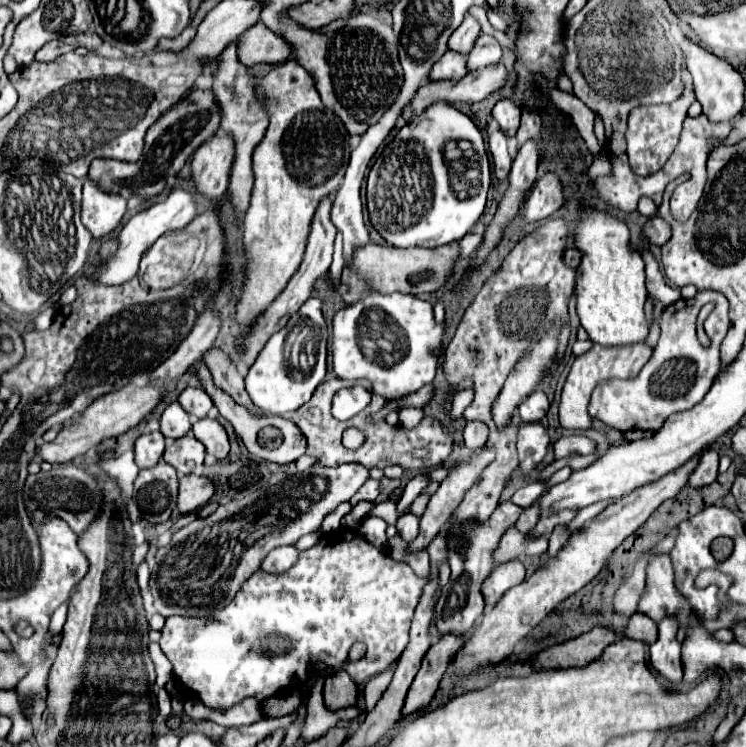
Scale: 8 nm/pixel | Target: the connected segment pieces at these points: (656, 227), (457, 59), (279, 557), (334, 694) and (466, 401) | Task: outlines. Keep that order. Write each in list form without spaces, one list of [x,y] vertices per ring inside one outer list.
[[[652,217],[652,219],[644,225],[644,237],[646,237],[650,243],[664,245],[664,243],[672,237],[672,229],[670,229],[670,225],[668,225],[662,217]]]
[[[446,51],[446,55],[442,55],[430,75],[428,81],[458,81],[466,75],[466,55],[456,55],[456,51]]]
[[[288,545],[288,547],[276,547],[274,551],[270,551],[266,555],[266,559],[262,559],[260,569],[266,571],[266,573],[282,573],[290,565],[294,565],[294,559],[298,559],[296,547],[292,547],[292,545]]]
[[[338,671],[326,679],[324,705],[330,711],[352,707],[352,705],[356,705],[356,699],[358,699],[358,685],[350,677],[346,679],[344,671]]]
[[[462,389],[454,395],[454,403],[452,403],[452,411],[450,411],[450,419],[452,421],[460,421],[462,419],[462,411],[470,405],[472,401],[472,391],[470,389]]]

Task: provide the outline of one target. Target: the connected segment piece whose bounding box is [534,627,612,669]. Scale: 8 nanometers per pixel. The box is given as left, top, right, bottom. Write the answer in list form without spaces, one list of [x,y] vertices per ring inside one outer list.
[[[594,627],[592,631],[572,641],[540,651],[534,657],[534,665],[536,669],[554,669],[562,665],[586,665],[588,661],[598,659],[598,655],[602,655],[602,651],[610,643],[612,643],[612,629]]]

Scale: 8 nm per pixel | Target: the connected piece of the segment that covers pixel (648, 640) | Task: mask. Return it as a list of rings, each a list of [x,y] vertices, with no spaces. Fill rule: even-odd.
[[[636,611],[634,615],[630,615],[626,629],[622,633],[614,633],[614,637],[616,639],[620,639],[620,637],[636,639],[636,641],[642,641],[646,645],[652,645],[658,639],[658,627],[648,615]]]

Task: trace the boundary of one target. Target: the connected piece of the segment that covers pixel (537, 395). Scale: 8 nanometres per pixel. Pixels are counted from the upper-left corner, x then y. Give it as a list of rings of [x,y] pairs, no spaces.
[[[536,389],[532,395],[528,395],[520,405],[518,405],[518,415],[522,421],[540,421],[546,413],[548,413],[548,407],[550,407],[550,401],[548,397]]]

